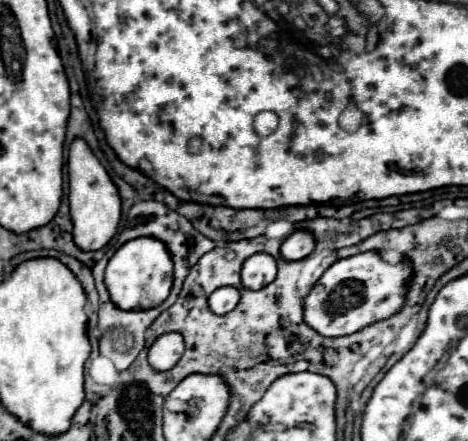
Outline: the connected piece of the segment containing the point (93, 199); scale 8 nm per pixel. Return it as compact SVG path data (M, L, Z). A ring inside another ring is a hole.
M74 139L68 153L68 183L70 183L70 215L74 223L74 243L84 251L102 249L118 231L120 193L110 175L92 153L84 139Z

